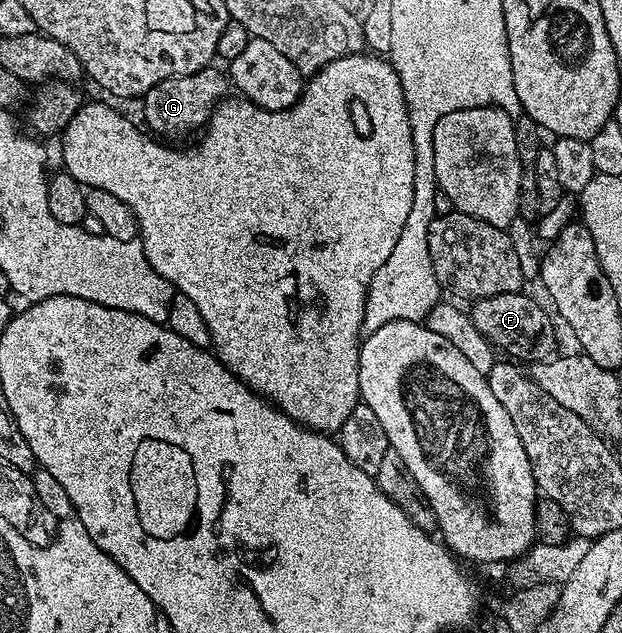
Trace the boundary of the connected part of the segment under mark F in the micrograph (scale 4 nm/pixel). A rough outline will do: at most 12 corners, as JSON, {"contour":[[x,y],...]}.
{"contour":[[525,292],[477,298],[469,317],[511,358],[543,360],[553,318]]}

